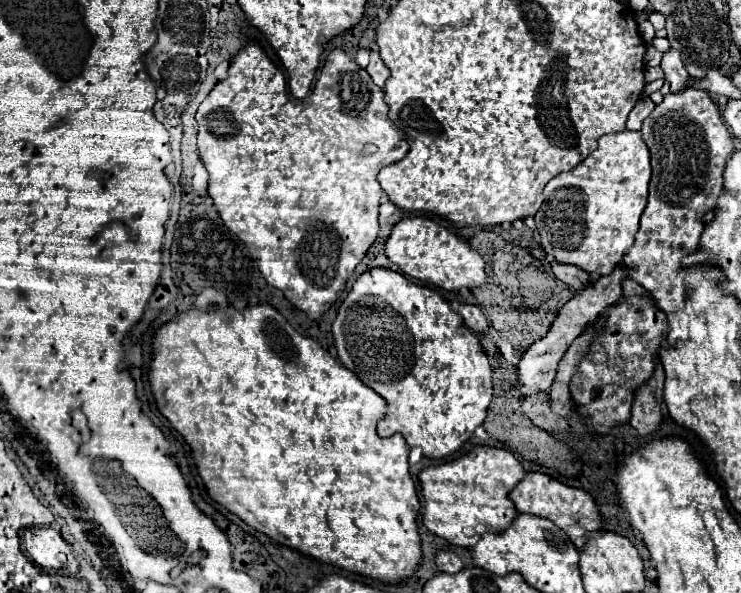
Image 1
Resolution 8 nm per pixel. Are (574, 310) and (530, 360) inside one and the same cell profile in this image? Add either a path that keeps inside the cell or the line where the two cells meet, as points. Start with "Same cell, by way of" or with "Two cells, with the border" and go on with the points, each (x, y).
Same cell, by way of (538, 349), (529, 359)

